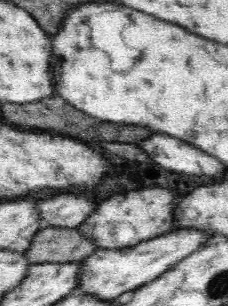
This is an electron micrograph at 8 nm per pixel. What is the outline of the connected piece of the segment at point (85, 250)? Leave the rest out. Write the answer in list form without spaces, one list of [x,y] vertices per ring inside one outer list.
[[[47,227],[38,230],[23,257],[29,265],[77,263],[91,256],[94,249],[89,241],[80,237],[77,228],[59,230]]]

